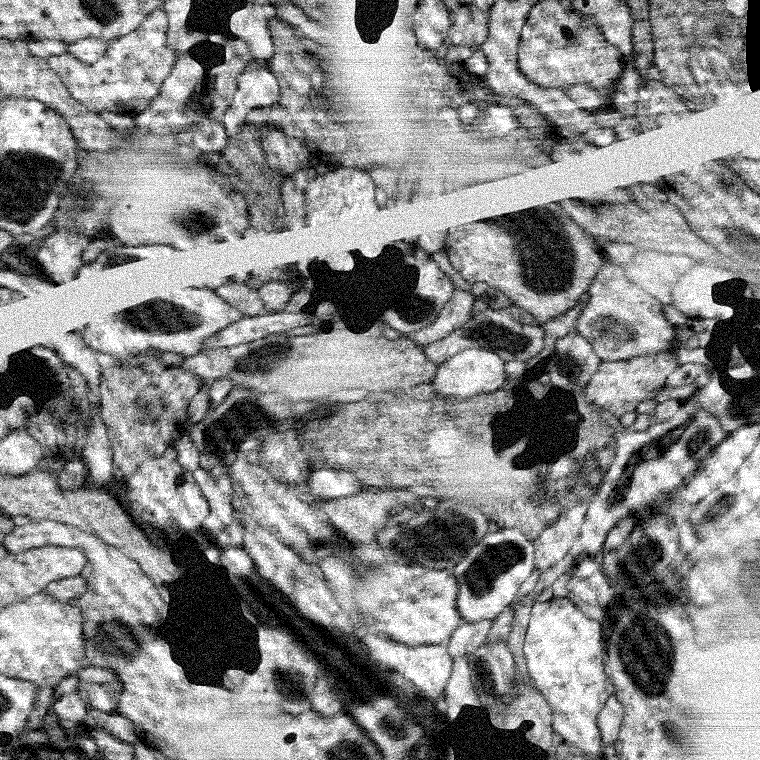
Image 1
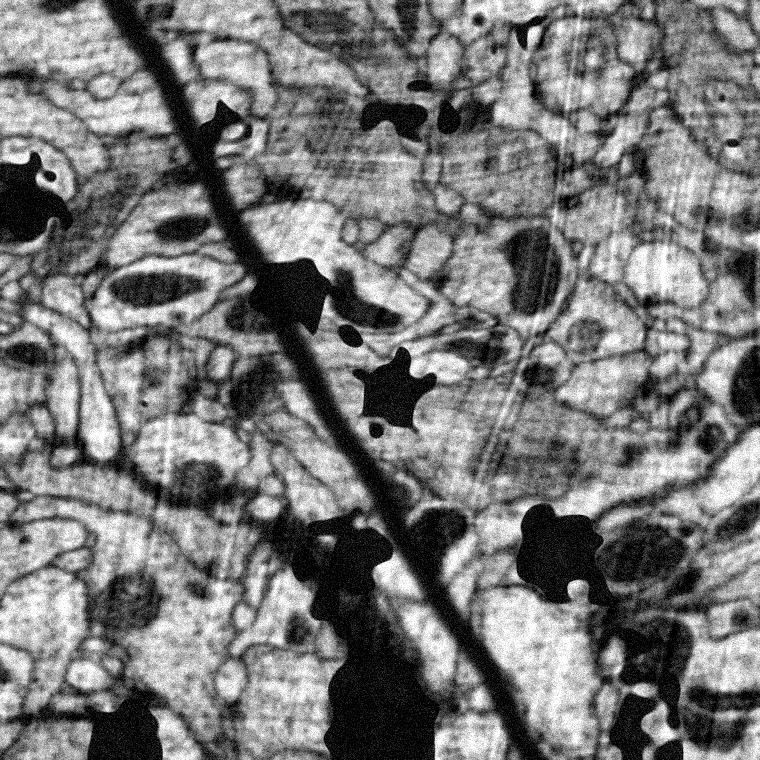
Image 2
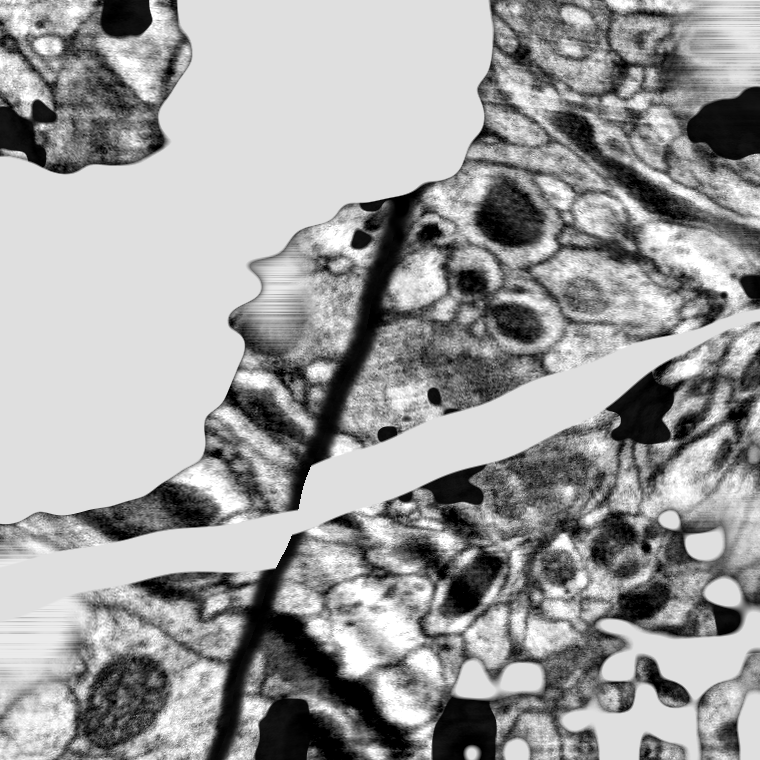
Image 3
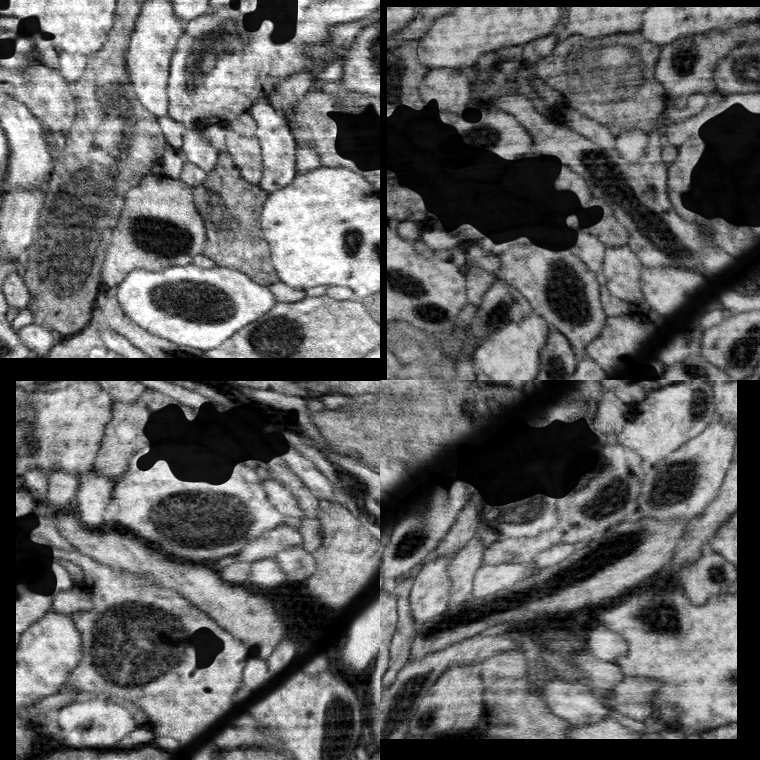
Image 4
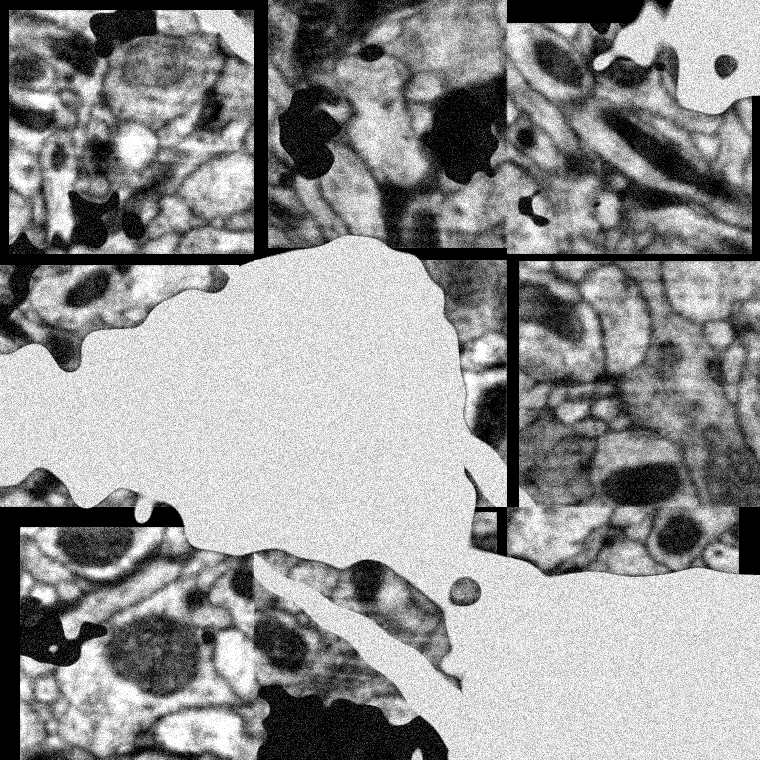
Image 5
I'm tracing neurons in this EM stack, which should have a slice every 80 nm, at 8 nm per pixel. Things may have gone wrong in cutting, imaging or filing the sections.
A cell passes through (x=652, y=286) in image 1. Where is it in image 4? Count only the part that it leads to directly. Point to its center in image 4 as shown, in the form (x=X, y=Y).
(x=622, y=273)

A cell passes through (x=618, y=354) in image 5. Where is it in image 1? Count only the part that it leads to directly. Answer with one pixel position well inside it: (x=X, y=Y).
(x=131, y=73)

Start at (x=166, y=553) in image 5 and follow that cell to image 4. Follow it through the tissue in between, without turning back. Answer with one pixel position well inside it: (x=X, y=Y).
(x=95, y=492)

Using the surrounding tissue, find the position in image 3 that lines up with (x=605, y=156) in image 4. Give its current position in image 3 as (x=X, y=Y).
(x=565, y=106)

